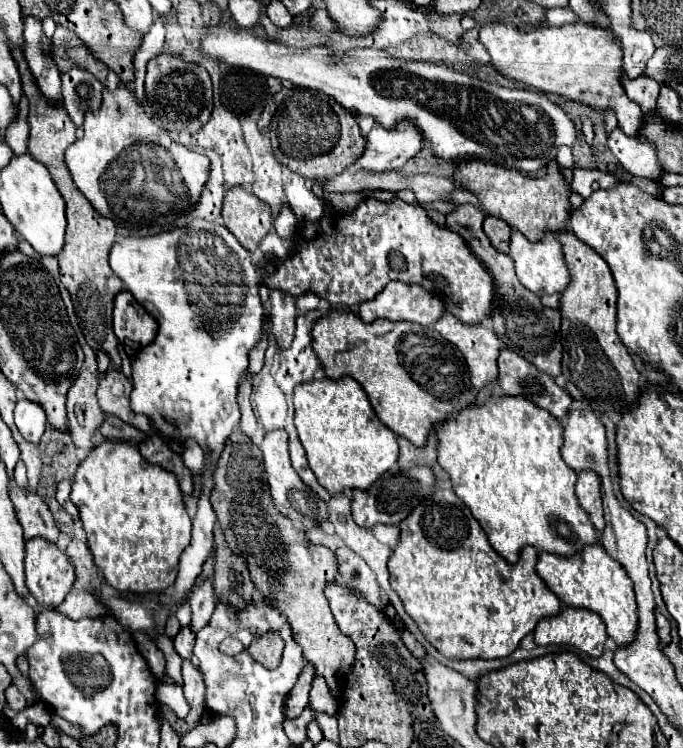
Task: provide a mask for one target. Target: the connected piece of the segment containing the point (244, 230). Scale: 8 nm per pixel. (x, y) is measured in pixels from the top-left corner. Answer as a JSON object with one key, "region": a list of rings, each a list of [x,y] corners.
{"region":[[[230,188],[226,192],[222,218],[224,226],[232,230],[236,240],[248,252],[254,252],[264,236],[272,230],[270,208],[246,188]]]}

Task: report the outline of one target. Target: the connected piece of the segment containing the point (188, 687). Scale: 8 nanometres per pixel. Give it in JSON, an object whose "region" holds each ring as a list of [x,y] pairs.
{"region":[[[190,660],[182,662],[182,676],[184,676],[184,696],[190,702],[192,710],[186,718],[188,728],[194,728],[202,716],[204,710],[204,680],[200,676],[200,670],[192,666]]]}

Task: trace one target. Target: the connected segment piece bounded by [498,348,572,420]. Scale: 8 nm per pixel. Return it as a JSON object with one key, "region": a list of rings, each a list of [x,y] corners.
{"region":[[[506,348],[500,350],[498,370],[500,370],[500,374],[498,374],[498,384],[500,384],[500,390],[502,390],[504,396],[520,396],[520,398],[532,400],[532,404],[544,408],[546,412],[550,412],[550,414],[552,414],[554,418],[558,418],[558,420],[562,420],[562,418],[568,414],[568,406],[570,406],[570,402],[572,402],[570,394],[568,394],[564,388],[556,386],[556,382],[554,382],[548,374],[540,372],[540,370],[538,370],[536,366],[532,366],[528,360],[520,358],[516,352],[506,350]]]}

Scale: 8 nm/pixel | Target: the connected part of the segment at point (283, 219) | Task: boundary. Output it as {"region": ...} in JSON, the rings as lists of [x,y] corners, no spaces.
{"region":[[[284,204],[280,216],[274,220],[274,228],[276,228],[276,234],[280,238],[294,238],[296,236],[298,220],[296,220],[294,212],[288,208],[288,204]]]}

